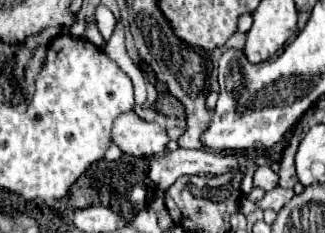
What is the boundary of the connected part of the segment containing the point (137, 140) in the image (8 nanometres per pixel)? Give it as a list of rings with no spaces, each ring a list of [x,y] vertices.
[[[120,114],[114,122],[114,144],[136,158],[160,158],[168,154],[170,136],[156,122],[146,122],[138,114]]]

